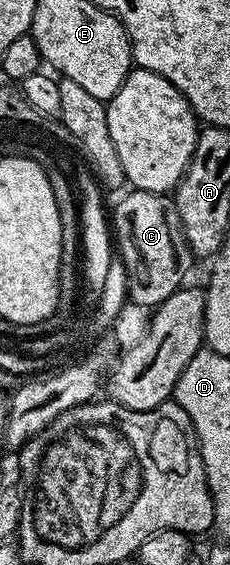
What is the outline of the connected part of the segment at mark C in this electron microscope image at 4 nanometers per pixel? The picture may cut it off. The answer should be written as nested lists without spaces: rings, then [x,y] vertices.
[[[130,190],[127,193],[127,196],[115,206],[114,216],[112,212],[112,236],[116,241],[117,255],[121,257],[126,267],[126,294],[129,303],[134,303],[138,308],[153,310],[164,302],[164,298],[168,298],[176,289],[183,287],[182,276],[189,274],[192,257],[182,233],[180,214],[169,195],[137,190]]]

